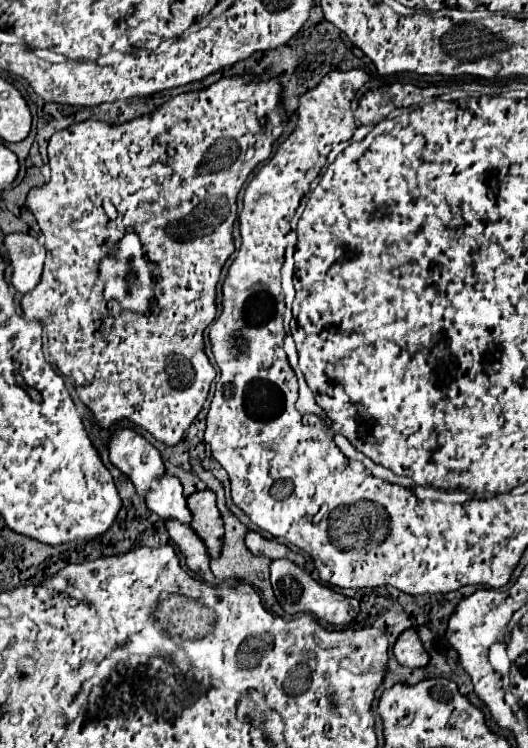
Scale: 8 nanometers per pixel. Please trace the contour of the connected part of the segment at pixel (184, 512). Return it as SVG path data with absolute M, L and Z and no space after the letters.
M164 476L152 482L152 488L146 492L146 506L158 514L160 518L174 518L182 524L192 520L192 514L186 506L186 498L182 494L182 484L176 476Z

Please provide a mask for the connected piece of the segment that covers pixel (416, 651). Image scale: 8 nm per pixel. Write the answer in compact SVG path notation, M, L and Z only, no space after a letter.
M406 630L404 634L400 634L396 646L394 646L394 656L402 666L408 668L424 668L430 662L428 652L424 650L416 630Z

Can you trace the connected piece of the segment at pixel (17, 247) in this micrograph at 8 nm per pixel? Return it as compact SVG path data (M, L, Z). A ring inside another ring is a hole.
M8 234L4 240L14 268L12 284L18 292L28 294L40 282L46 248L30 234Z

